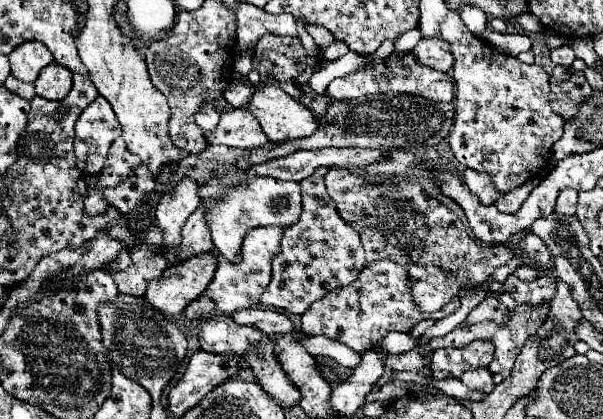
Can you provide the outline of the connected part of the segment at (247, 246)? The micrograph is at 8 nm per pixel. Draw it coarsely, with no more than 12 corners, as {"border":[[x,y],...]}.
{"border":[[283,228],[249,230],[241,260],[213,246],[203,296],[229,316],[259,304]]}

